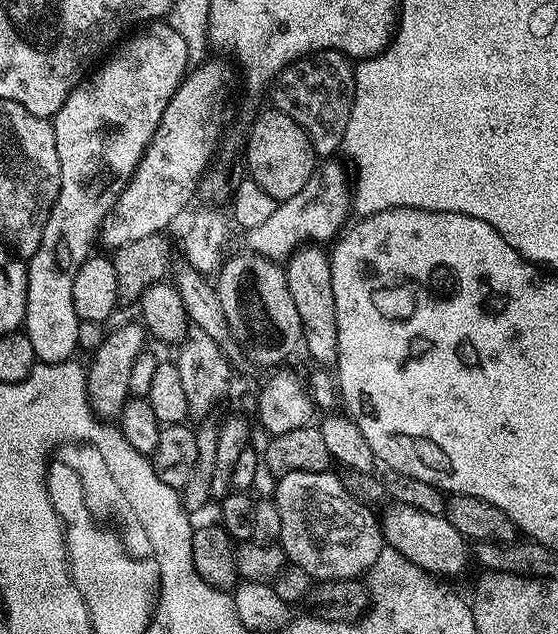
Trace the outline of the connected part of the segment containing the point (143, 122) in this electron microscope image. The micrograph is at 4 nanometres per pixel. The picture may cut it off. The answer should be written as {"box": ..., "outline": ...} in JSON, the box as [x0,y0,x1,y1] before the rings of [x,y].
{"box":[23,19,188,365],"outline":[[[156,19],[132,32],[94,72],[78,82],[55,113],[61,191],[45,222],[41,247],[26,262],[27,306],[23,316],[27,338],[42,364],[56,365],[76,356],[80,320],[73,311],[73,279],[81,263],[92,256],[91,243],[105,215],[137,167],[169,99],[188,72],[185,39],[166,20]]]}

